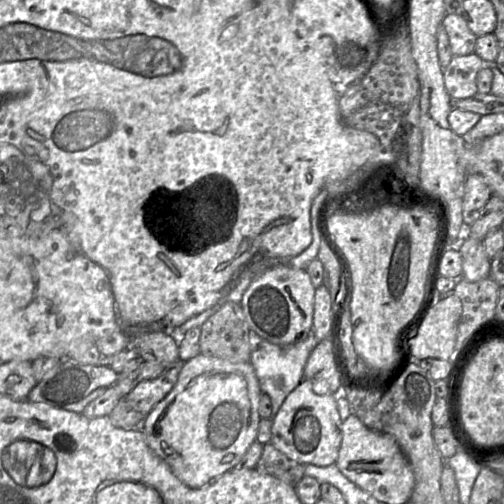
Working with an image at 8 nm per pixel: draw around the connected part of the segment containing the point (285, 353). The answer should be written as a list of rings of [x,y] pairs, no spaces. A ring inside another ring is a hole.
[[[250,330],[249,339],[251,345],[250,363],[255,369],[261,391],[268,394],[271,399],[272,417],[270,419],[273,420],[273,417],[279,411],[287,396],[304,379],[305,365],[310,354],[319,342],[311,334],[306,339],[295,344],[280,346],[270,343],[253,330]]]

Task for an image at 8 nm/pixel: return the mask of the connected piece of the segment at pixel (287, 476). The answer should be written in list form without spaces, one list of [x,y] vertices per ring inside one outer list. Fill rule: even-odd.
[[[272,443],[263,445],[263,452],[256,468],[262,474],[271,475],[284,483],[295,486],[305,476],[305,465],[289,459]]]

